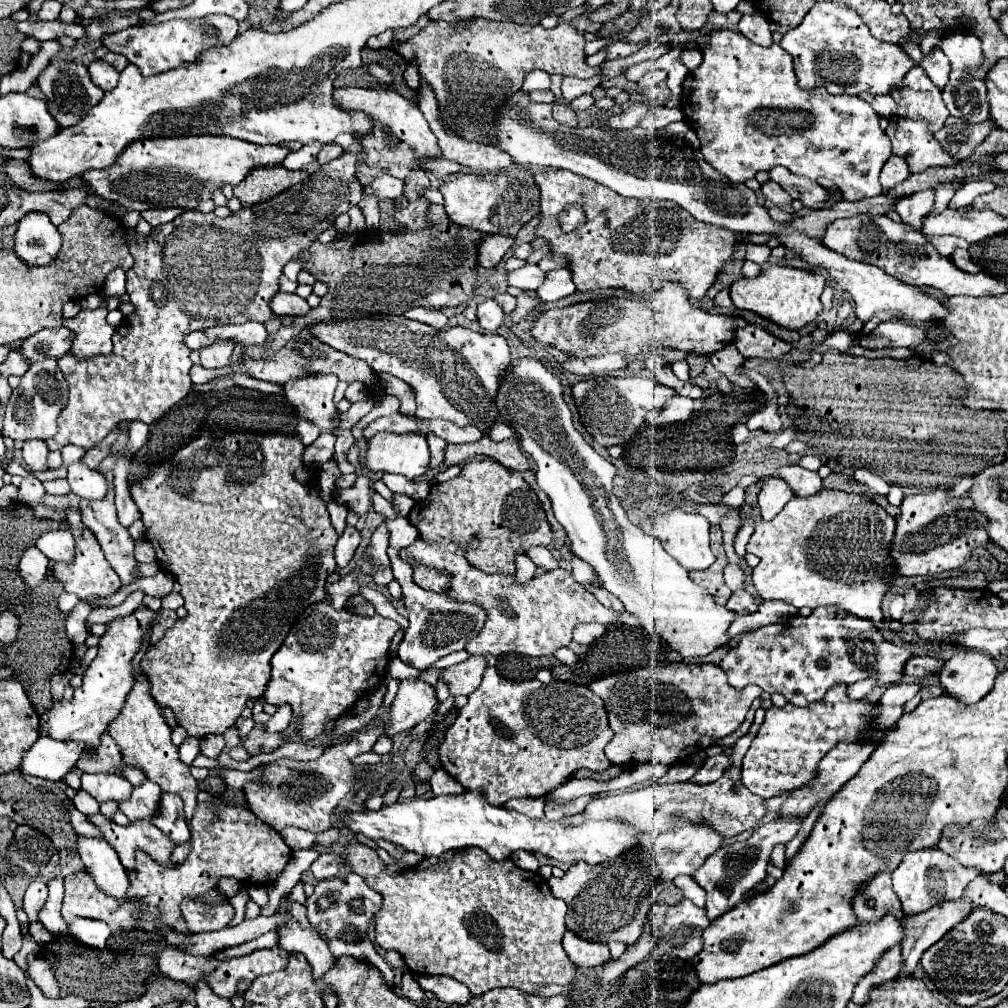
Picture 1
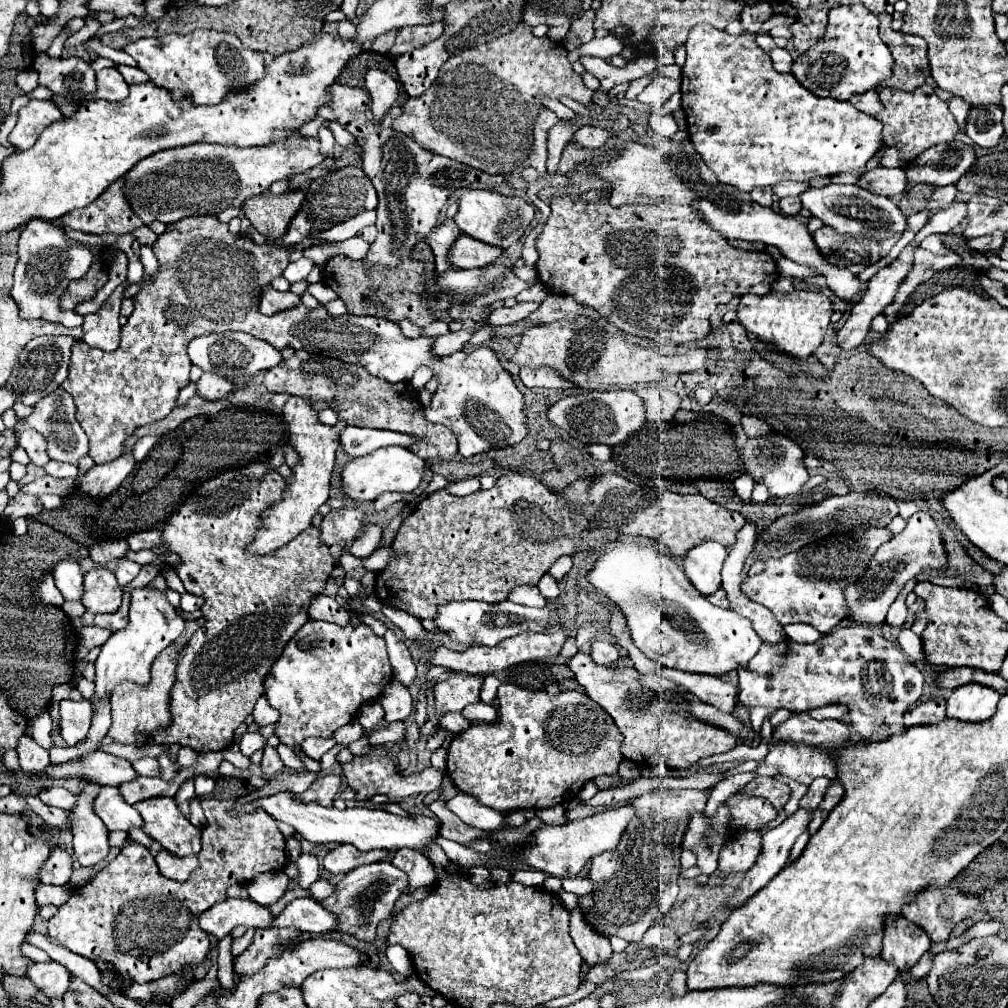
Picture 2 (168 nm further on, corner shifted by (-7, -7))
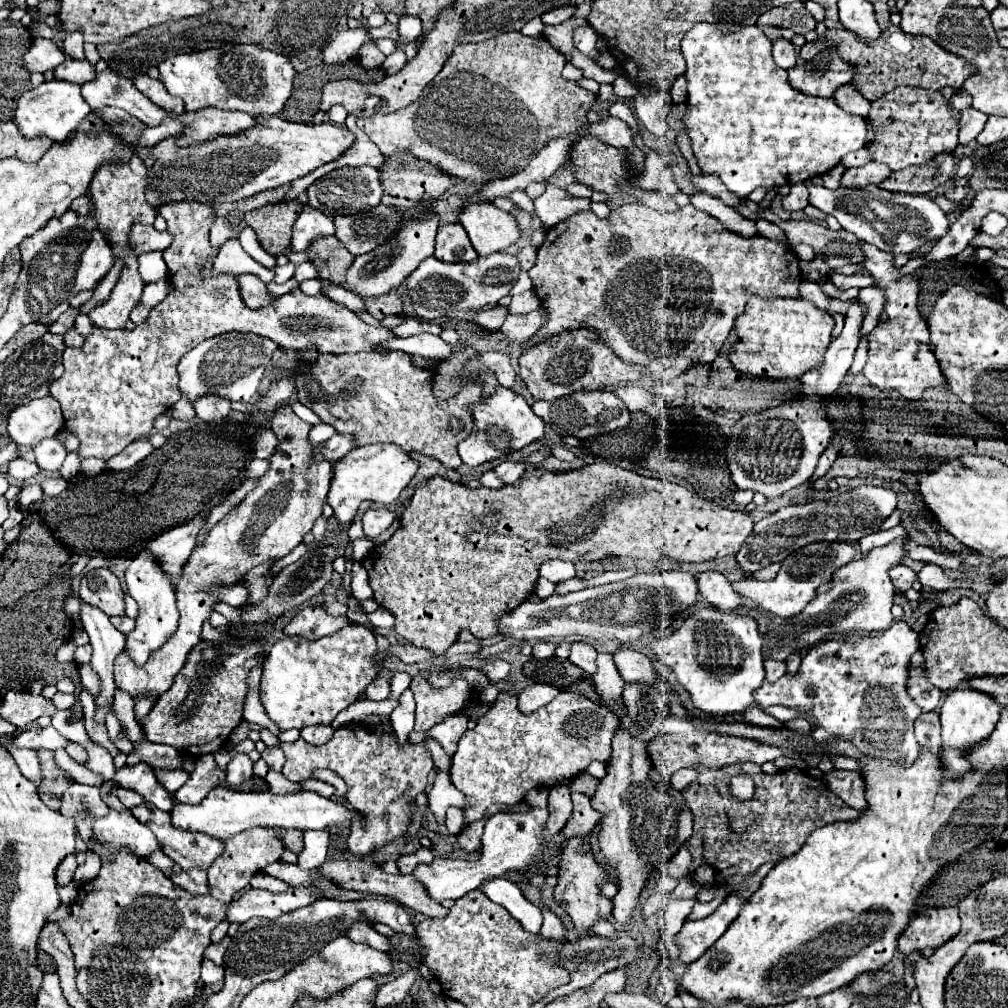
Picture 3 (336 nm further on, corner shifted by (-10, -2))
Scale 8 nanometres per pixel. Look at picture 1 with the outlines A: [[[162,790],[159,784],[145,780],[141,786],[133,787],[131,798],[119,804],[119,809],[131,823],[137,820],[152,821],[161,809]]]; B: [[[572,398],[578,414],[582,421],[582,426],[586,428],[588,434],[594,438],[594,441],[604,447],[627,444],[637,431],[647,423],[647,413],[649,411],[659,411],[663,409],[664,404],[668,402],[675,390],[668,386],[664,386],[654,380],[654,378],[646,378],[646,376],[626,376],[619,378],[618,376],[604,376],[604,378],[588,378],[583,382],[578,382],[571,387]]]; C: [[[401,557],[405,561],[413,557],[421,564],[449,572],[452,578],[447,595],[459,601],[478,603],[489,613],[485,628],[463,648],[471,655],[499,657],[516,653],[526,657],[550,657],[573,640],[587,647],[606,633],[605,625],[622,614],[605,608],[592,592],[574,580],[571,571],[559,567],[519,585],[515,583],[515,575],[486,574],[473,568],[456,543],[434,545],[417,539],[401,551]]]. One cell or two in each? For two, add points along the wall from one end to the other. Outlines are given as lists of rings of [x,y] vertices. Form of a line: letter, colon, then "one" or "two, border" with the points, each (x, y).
A: one
B: one
C: two, border (604, 625), (599, 622), (580, 623), (571, 633), (573, 639)

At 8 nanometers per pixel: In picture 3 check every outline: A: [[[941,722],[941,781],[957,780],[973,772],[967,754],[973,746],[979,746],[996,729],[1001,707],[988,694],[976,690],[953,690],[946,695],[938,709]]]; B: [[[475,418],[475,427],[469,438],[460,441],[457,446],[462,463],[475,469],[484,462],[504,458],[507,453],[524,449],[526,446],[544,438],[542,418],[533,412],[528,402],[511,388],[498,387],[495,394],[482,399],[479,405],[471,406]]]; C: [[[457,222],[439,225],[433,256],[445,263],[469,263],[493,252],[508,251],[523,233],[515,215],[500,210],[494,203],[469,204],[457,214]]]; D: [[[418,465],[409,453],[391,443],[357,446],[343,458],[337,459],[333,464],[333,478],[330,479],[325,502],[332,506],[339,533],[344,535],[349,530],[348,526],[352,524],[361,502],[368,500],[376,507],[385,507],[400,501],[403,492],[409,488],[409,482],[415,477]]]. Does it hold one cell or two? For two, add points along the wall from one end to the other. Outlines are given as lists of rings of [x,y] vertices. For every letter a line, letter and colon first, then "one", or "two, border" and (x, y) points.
A: one
B: one
C: two, border (457, 220), (465, 231), (478, 257)
D: one

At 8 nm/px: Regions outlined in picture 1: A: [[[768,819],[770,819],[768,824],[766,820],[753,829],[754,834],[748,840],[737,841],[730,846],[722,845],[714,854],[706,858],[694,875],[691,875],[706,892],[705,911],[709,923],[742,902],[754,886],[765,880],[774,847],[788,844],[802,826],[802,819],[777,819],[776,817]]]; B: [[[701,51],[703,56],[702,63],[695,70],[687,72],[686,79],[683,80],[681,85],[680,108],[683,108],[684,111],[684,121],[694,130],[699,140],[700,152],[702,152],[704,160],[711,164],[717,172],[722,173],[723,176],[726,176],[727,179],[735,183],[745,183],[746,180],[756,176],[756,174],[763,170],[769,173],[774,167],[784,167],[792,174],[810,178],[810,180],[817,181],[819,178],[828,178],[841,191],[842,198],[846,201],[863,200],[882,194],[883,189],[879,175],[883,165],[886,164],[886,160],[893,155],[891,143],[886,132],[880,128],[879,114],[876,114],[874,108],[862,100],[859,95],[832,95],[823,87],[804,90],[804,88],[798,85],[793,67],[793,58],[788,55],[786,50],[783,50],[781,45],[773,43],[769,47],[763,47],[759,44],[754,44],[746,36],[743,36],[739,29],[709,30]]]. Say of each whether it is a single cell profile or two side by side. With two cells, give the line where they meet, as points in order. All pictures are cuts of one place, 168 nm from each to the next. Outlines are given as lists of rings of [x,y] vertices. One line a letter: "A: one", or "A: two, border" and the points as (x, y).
A: one
B: one

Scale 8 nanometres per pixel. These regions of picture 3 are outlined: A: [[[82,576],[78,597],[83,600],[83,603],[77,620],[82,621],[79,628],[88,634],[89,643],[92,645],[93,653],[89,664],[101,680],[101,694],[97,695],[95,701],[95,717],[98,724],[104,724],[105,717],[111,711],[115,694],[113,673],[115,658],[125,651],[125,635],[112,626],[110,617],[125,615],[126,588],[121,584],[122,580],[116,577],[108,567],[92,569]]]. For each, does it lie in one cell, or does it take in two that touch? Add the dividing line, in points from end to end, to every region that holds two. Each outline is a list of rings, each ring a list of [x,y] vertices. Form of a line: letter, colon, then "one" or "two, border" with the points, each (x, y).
A: two, border (83, 603), (90, 603), (109, 617)

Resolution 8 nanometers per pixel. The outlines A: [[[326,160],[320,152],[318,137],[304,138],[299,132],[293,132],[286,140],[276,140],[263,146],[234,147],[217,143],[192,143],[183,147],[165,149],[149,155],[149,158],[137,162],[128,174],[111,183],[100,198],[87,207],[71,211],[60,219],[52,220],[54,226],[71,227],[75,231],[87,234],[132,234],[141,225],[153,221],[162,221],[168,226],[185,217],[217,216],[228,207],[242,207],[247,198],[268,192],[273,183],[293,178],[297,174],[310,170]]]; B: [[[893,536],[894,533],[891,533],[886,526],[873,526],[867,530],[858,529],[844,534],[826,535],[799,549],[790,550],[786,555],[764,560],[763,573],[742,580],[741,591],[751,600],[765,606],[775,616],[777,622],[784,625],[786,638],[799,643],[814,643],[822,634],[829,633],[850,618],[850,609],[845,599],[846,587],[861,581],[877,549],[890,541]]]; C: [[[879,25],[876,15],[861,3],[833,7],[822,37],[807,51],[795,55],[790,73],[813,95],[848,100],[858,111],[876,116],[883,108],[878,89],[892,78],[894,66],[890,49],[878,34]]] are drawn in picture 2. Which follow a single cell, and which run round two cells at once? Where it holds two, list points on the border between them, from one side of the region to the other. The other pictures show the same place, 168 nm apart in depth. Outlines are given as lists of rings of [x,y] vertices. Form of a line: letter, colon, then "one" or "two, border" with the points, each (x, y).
A: two, border (122, 177), (122, 195), (130, 208), (144, 223)
B: two, border (784, 625), (794, 622), (806, 622), (812, 624), (822, 633)
C: two, border (877, 90), (872, 88), (847, 99)

